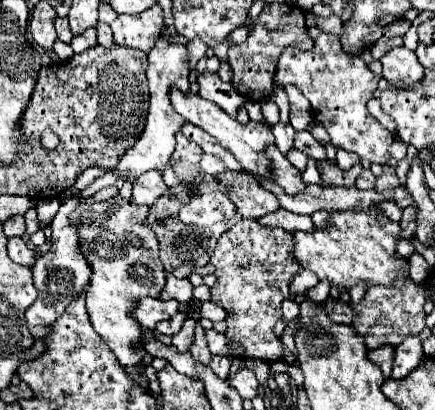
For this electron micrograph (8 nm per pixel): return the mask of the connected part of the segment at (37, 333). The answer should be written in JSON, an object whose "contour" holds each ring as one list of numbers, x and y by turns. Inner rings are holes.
{"contour":[[68,199,60,205,58,213,52,219,52,245,50,251,38,257,38,263,34,265,34,285,38,289,38,299,30,305,30,309,26,309,26,321,28,321,28,329,32,333,32,337,44,337,46,333,50,333,54,321,66,311,66,307,80,297,80,293,84,291,84,287,90,281,90,267,86,263,86,257,82,257,80,249,78,249,78,235,76,235,76,227,70,223,68,215,80,205,78,199]]}

